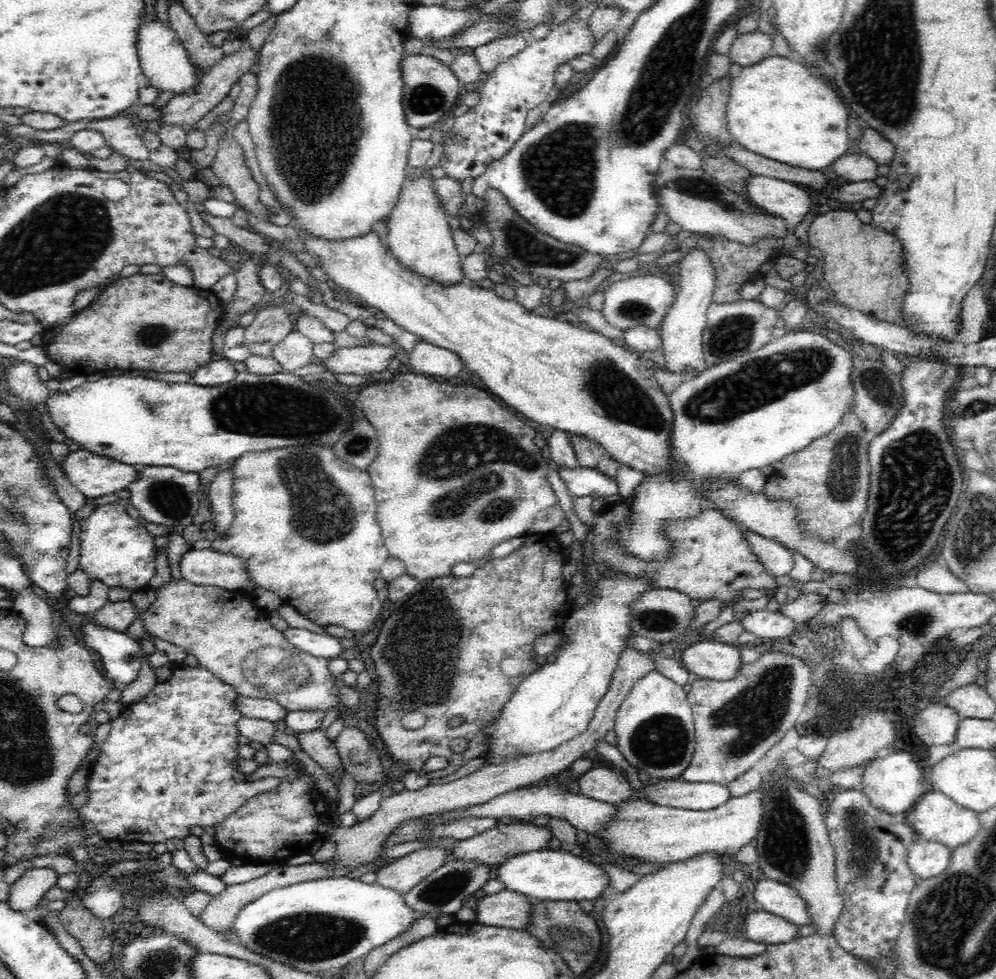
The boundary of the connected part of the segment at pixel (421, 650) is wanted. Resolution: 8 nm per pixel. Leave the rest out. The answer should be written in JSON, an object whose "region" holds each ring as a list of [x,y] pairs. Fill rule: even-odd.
{"region":[[[527,533],[525,537],[526,540],[512,553],[490,559],[472,576],[456,578],[448,574],[423,582],[421,590],[384,622],[376,642],[370,648],[370,658],[378,676],[374,727],[386,747],[386,754],[394,763],[404,763],[407,770],[420,772],[428,758],[445,758],[448,761],[445,768],[426,775],[438,779],[452,774],[469,760],[480,757],[485,750],[483,727],[499,714],[519,682],[540,666],[535,661],[537,654],[533,649],[533,640],[543,632],[563,628],[572,610],[570,602],[564,599],[568,589],[563,575],[566,550],[556,534]],[[416,710],[424,714],[426,724],[418,730],[409,731],[403,726],[402,719]],[[455,717],[462,718],[462,724],[450,727],[449,720]],[[455,738],[465,738],[468,749],[454,752],[451,743]]]}

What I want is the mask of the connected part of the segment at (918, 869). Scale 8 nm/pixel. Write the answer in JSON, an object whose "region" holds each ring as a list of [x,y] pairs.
{"region":[[[916,839],[907,855],[907,864],[918,879],[940,874],[949,866],[951,850],[942,843]]]}

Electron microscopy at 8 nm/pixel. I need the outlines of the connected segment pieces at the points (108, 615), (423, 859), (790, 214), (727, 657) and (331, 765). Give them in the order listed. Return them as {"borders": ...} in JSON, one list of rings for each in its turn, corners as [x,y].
{"borders":[[[[129,598],[118,602],[108,601],[94,613],[93,619],[98,626],[109,626],[112,630],[125,632],[139,617],[139,609]]],[[[425,848],[390,862],[375,872],[378,885],[394,890],[401,895],[410,892],[428,874],[450,860],[449,850]]],[[[751,175],[744,180],[744,191],[753,204],[784,218],[789,233],[781,243],[794,250],[797,242],[792,230],[810,211],[810,196],[804,188],[768,176]]],[[[710,638],[690,644],[682,650],[681,658],[682,666],[700,679],[730,680],[743,663],[737,646],[712,641]]],[[[312,730],[311,732],[296,733],[301,750],[330,774],[338,772],[342,775],[341,759],[337,749],[326,736],[326,730]]]]}

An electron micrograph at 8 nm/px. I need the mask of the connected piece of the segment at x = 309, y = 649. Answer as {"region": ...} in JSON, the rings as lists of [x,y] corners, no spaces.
{"region":[[[288,627],[280,631],[288,643],[315,657],[334,659],[343,650],[338,637],[319,634],[304,628]]]}

